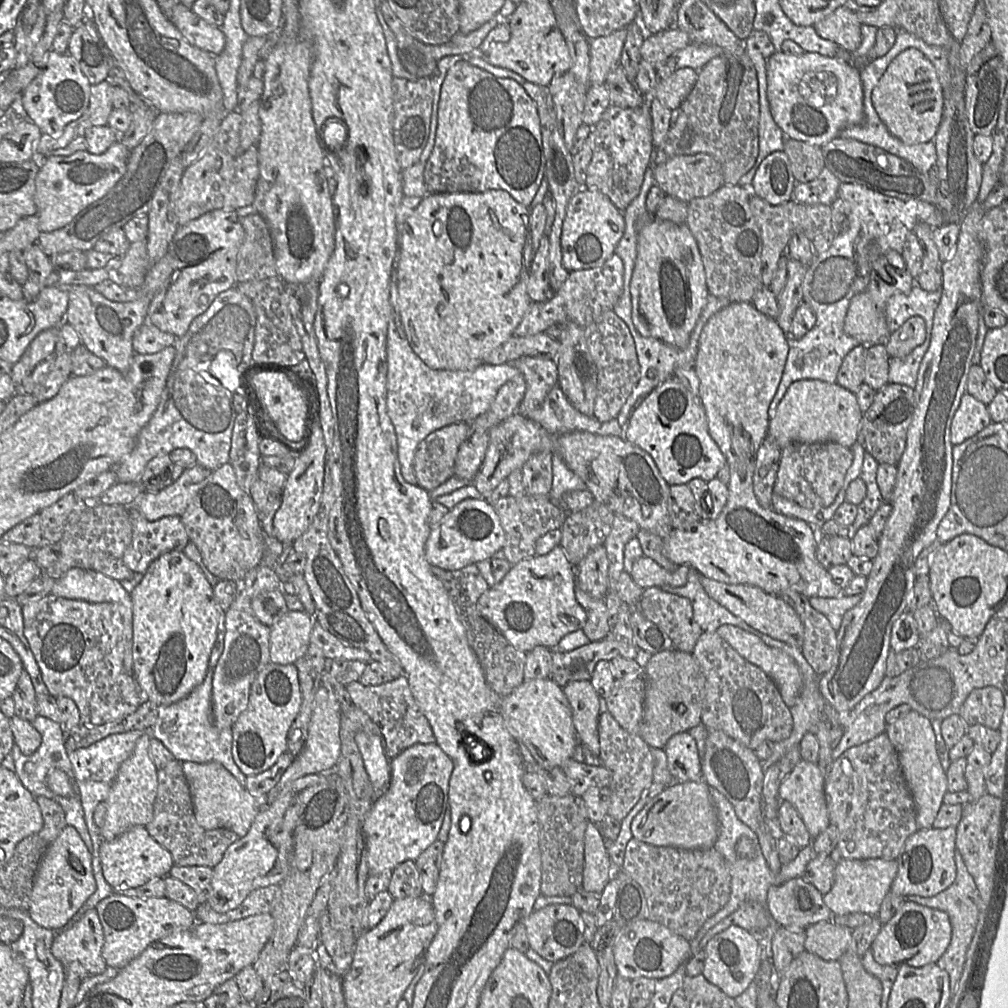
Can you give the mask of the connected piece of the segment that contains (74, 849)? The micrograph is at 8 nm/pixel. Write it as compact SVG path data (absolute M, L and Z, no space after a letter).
M66 824L39 863L30 896L28 914L41 927L54 931L61 930L95 889L92 854L78 831Z

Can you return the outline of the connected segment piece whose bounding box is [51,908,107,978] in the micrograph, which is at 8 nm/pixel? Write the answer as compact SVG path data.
M92 908L70 928L62 930L56 934L51 946L51 952L64 966L65 978L68 966L75 961L79 962L83 966L88 976L93 976L103 973L107 967L102 956L103 944L103 928L96 909Z

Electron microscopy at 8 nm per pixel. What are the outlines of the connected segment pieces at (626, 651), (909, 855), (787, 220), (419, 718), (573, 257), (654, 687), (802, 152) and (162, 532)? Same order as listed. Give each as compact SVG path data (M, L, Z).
M605 638L568 652L552 649L549 678L561 687L574 681L590 681L599 661L617 656L635 659L638 650L634 644Z
M956 827L918 829L905 841L897 858L898 870L890 891L901 896L932 897L949 887L956 877L954 851Z
M750 192L749 205L754 219L760 229L762 238L761 280L763 286L769 286L777 268L779 259L795 233L803 233L813 241L817 236L833 230L831 206L825 204L808 205L794 201L780 205L771 205Z
M405 676L376 685L365 686L360 681L346 685L351 702L364 711L378 725L383 740L384 752L388 759L393 759L406 748L414 744L435 743L433 730L419 709Z
M581 189L570 199L562 225L562 266L569 272L603 265L612 255L625 229L623 213L596 190Z
M672 649L653 654L643 668L643 678L646 689L639 734L651 748L664 748L673 735L701 723L705 678L691 653Z
M795 139L785 140L783 151L787 154L797 183L814 180L824 168L821 147Z
M136 505L128 506L132 541L123 554L123 563L136 575L143 575L149 565L164 553L184 551L190 541L180 516L147 520Z

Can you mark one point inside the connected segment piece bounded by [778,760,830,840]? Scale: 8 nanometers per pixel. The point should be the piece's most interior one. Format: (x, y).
(804, 786)

